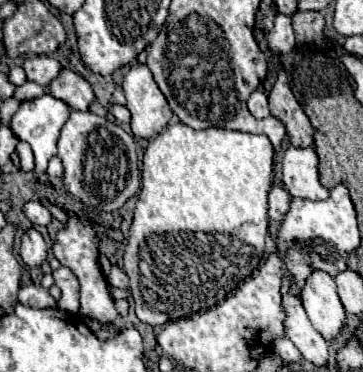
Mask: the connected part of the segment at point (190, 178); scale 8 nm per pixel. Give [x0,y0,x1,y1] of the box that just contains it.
[124,122,274,326]

